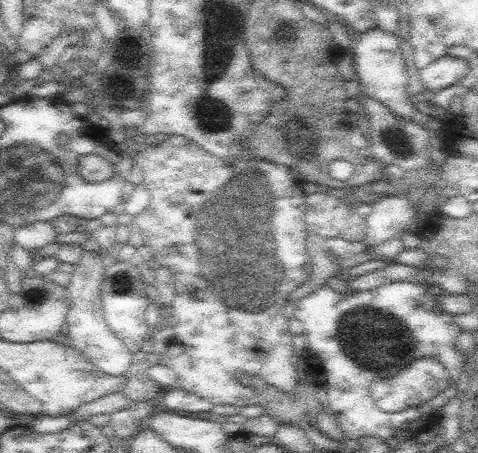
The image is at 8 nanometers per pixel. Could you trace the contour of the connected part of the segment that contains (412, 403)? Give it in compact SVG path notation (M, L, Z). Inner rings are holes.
M418 358L405 370L395 376L379 379L371 387L371 394L377 406L388 413L403 412L424 405L449 386L448 374L438 358Z

